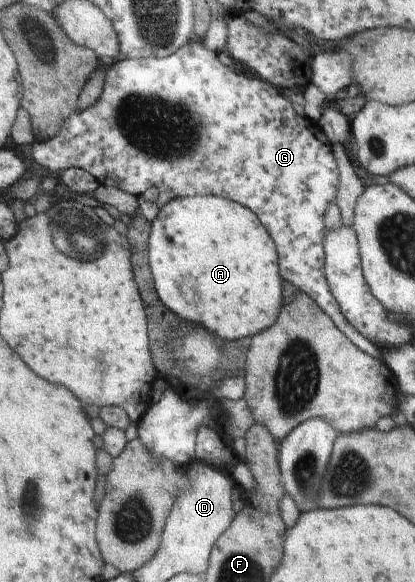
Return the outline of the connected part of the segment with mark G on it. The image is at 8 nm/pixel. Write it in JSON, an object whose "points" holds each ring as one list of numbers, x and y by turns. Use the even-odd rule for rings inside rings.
{"points":[[195,38,189,44,184,45,179,52,170,55,168,58,127,58,117,60,112,66,106,68,105,80,101,97,86,110,76,112,71,115,62,125,61,131,52,139,44,142,37,141,32,144,32,158,34,161,47,167,51,171,63,171,67,167,79,167,88,171,101,186,111,186,135,197,141,197,149,188,157,188,161,192,171,191,175,199,189,196,219,196,233,200,245,207,253,210,263,225,268,229,272,238,276,241,278,252,280,253,280,274,288,282,292,283,299,291,312,297,329,314,330,318,336,322,337,327,362,350,369,355,383,360,382,349,369,341,368,337,359,333,344,316,341,311,337,298,332,294,326,277,326,251,324,247,325,236,328,232,325,227,325,213,331,203,335,203,340,188,340,169,333,151,332,143,328,140,325,132,320,128,317,121,309,119,306,115,302,116,295,113,293,102,286,97,285,92,275,87,273,84,261,78,245,77,235,73,231,67,226,67,219,61,219,57,209,49,203,40]]}

